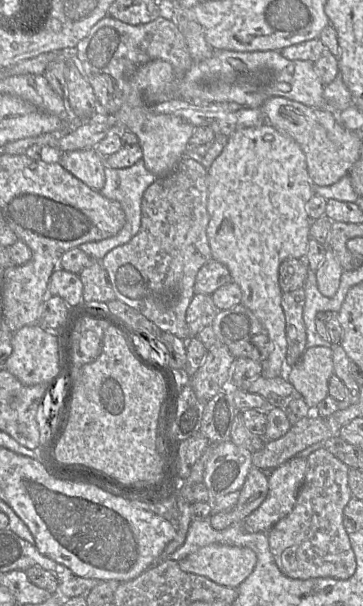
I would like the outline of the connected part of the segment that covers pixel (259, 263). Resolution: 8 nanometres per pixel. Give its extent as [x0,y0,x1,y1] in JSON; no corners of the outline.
[207,123,314,378]

